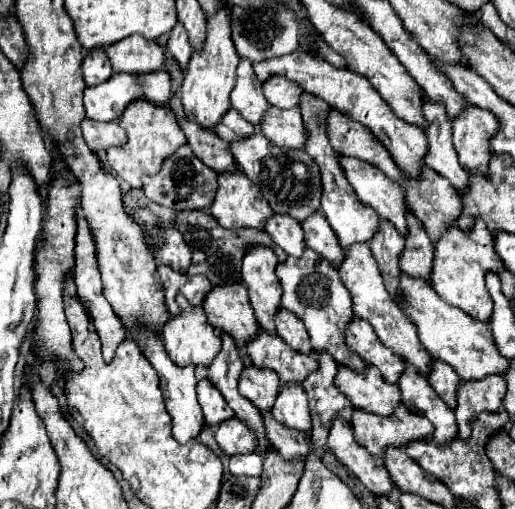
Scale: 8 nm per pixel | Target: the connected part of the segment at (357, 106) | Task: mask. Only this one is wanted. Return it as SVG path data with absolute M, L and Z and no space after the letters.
M298 51L288 53L284 57L272 57L272 59L254 63L254 69L266 69L266 71L256 71L256 77L260 81L268 79L270 75L282 75L282 77L298 83L304 91L324 99L330 105L330 109L336 109L336 111L360 121L382 141L382 145L390 151L390 155L398 163L398 167L402 167L404 175L418 177L420 167L424 165L424 131L422 131L422 127L400 121L392 113L388 103L372 89L372 85L368 83L366 77L360 77L358 73L352 73L346 67L336 69L332 65L326 65L326 61L320 61L318 57L314 57L310 53L298 53Z

